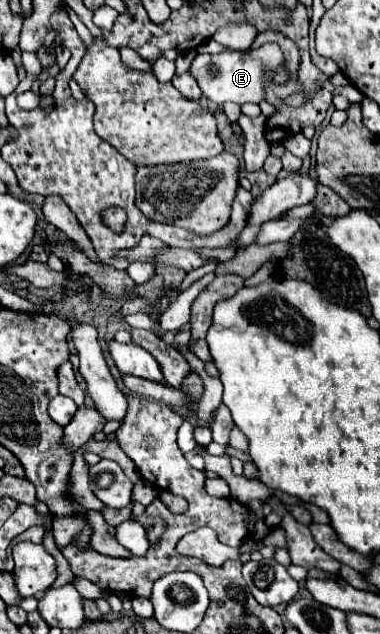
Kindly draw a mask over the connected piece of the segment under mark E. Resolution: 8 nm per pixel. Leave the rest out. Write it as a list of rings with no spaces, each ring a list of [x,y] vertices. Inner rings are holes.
[[[265,43],[259,49],[249,49],[245,53],[223,49],[217,55],[197,55],[197,59],[191,63],[191,73],[197,79],[205,97],[217,105],[223,105],[227,101],[237,105],[243,103],[259,105],[265,99],[265,79],[277,85],[285,85],[289,81],[285,57],[277,43]]]

